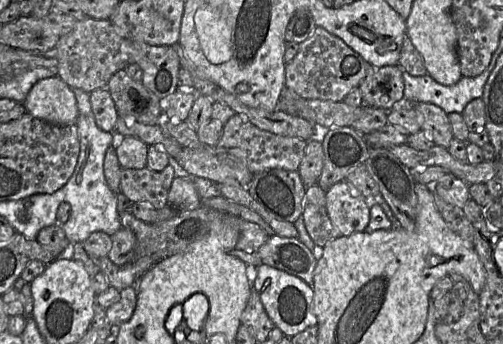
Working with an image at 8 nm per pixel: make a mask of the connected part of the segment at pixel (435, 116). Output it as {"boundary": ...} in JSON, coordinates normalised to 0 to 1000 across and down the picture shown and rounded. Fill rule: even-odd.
{"boundary":[[[855,299],[823,302],[837,343],[837,378],[865,422],[891,430],[901,404],[889,331],[871,308]]]}

